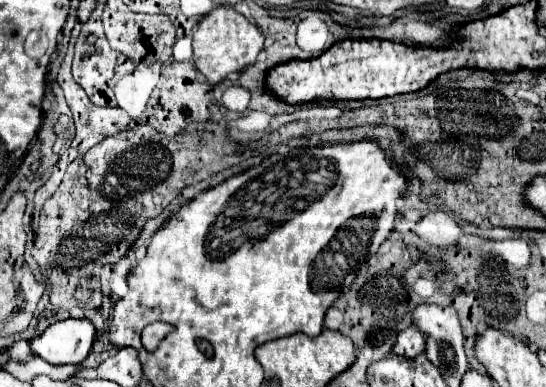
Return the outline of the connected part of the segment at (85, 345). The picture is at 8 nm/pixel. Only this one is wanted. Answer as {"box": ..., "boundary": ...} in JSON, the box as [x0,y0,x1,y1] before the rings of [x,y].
{"box":[32,319,96,365],"boundary":[[[64,319],[32,339],[34,353],[52,365],[82,363],[94,343],[96,329],[88,319]]]}

